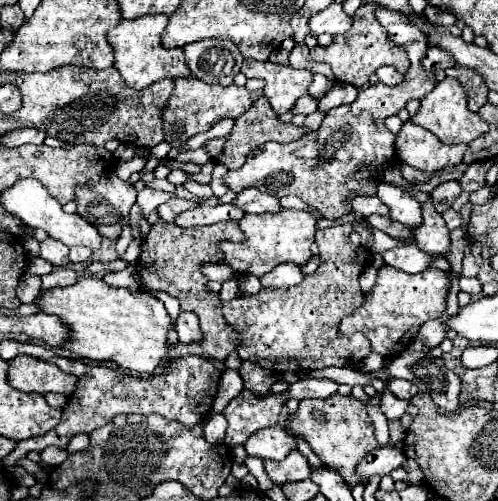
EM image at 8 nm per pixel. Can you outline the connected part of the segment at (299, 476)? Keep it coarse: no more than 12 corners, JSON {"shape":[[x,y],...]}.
{"shape":[[292,450],[284,460],[264,460],[268,478],[276,484],[306,480],[308,460]]}

